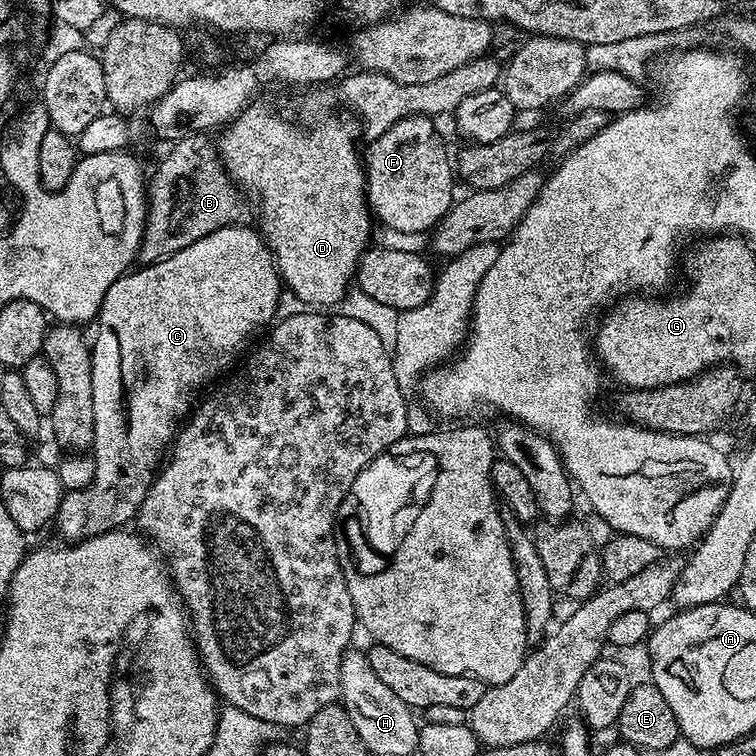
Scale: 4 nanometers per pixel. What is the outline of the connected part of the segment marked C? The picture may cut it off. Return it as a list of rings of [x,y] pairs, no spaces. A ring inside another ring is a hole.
[[[229,226],[214,230],[214,234],[206,234],[206,238],[198,238],[198,242],[194,242],[194,246],[186,246],[186,250],[178,250],[172,256],[165,256],[157,260],[155,264],[140,266],[125,275],[119,276],[110,286],[110,290],[106,290],[106,298],[102,302],[99,317],[94,324],[94,327],[96,327],[96,341],[93,339],[90,344],[92,349],[91,382],[93,383],[94,401],[94,442],[91,449],[95,458],[95,478],[93,484],[88,488],[84,488],[82,491],[70,491],[61,497],[59,510],[56,512],[54,521],[54,529],[56,528],[59,536],[64,539],[61,541],[68,544],[80,543],[90,537],[121,529],[128,525],[126,523],[131,519],[132,521],[135,519],[149,486],[155,480],[156,471],[163,454],[173,443],[182,421],[189,415],[190,409],[197,399],[196,392],[201,391],[200,393],[203,393],[213,381],[223,377],[225,375],[223,372],[235,362],[236,355],[240,351],[243,353],[249,347],[248,339],[260,327],[263,329],[273,323],[274,313],[277,311],[279,302],[282,299],[282,281],[279,272],[276,270],[276,262],[272,259],[272,251],[264,245],[264,237],[260,235],[259,231],[252,229],[251,232],[248,228],[240,227]]]

